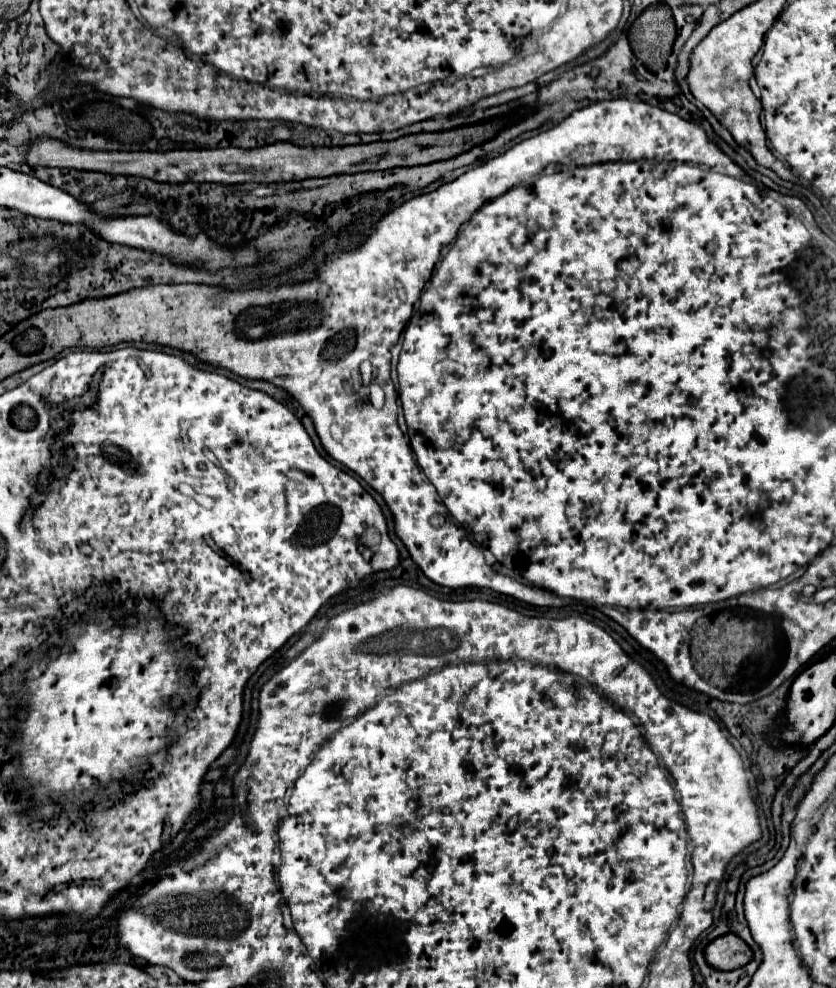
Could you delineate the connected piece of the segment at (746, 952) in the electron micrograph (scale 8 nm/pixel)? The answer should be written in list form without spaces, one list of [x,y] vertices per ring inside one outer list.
[[[724,934],[708,944],[706,960],[710,966],[718,970],[734,970],[738,966],[746,966],[752,958],[750,946],[736,934]]]

